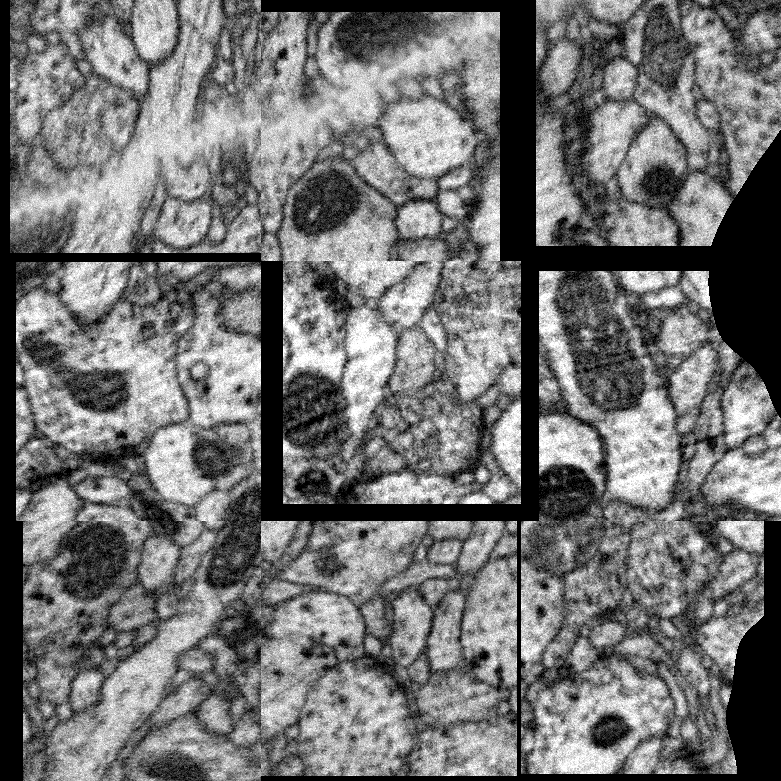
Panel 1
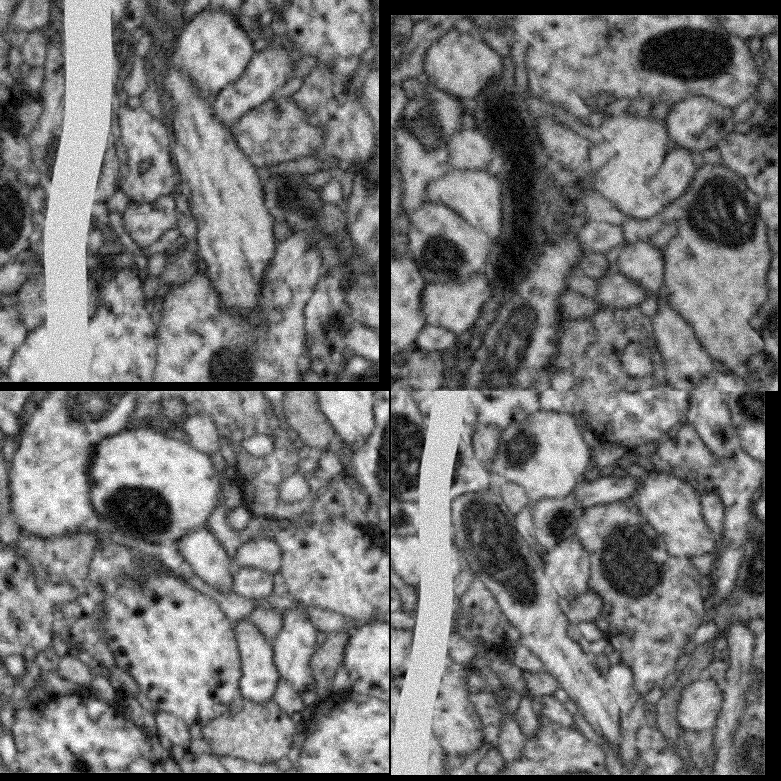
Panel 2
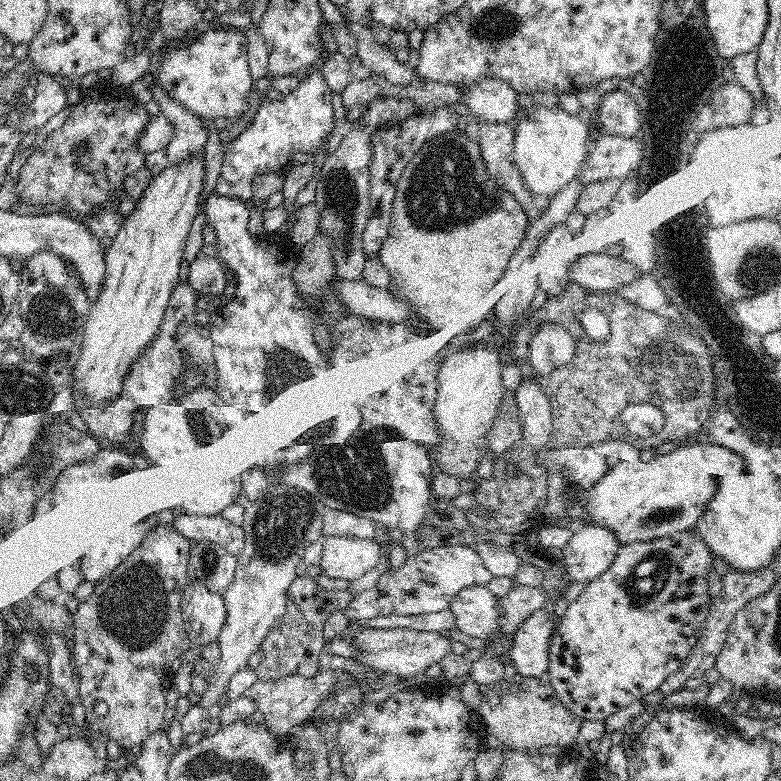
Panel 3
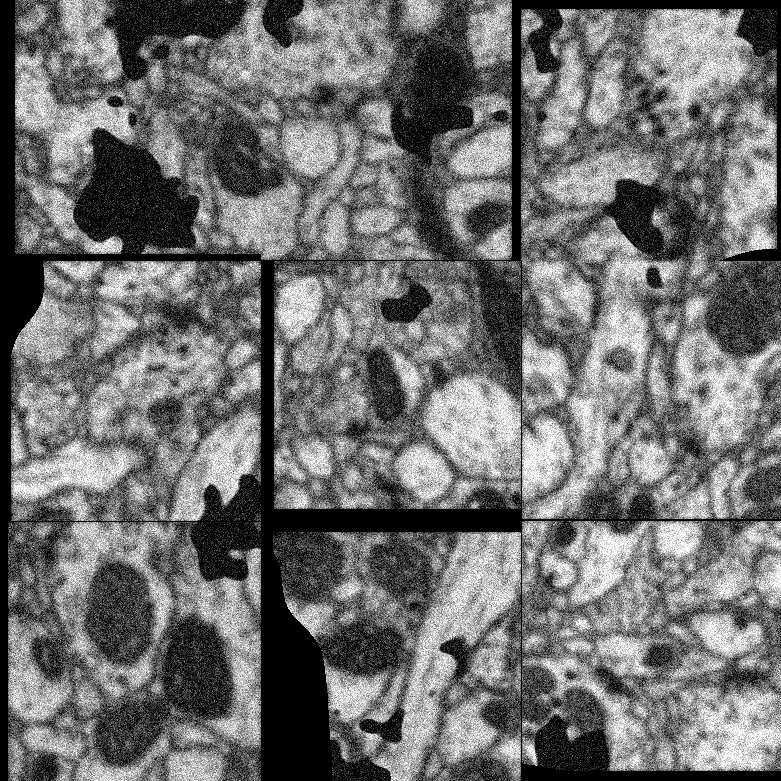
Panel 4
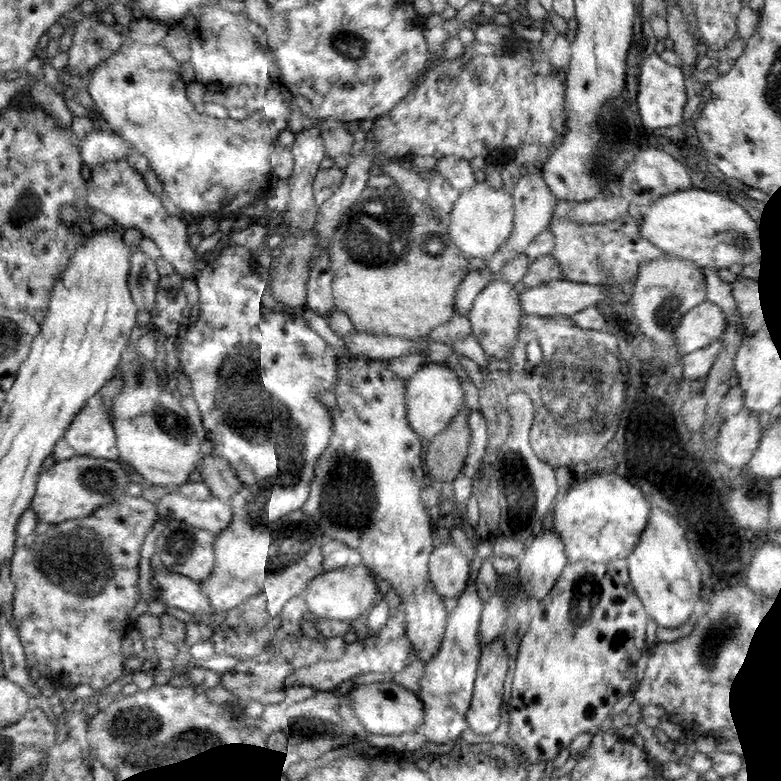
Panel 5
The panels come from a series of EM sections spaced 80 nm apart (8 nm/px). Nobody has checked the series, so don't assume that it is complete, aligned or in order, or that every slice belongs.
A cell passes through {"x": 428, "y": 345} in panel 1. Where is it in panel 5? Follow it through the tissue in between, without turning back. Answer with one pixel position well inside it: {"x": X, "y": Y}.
{"x": 443, "y": 459}

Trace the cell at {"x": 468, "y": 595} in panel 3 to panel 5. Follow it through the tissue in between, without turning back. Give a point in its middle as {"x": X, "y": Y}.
{"x": 367, "y": 488}

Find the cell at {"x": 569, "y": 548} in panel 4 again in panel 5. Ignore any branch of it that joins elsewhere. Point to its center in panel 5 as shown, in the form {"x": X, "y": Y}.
{"x": 185, "y": 549}

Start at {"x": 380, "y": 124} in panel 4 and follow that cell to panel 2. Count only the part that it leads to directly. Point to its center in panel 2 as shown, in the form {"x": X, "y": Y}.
{"x": 571, "y": 150}

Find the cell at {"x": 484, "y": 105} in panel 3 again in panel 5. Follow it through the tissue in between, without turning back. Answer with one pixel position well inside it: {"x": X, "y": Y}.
{"x": 457, "y": 170}

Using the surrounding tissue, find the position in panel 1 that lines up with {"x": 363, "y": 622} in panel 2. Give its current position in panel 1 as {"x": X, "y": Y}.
{"x": 350, "y": 592}

